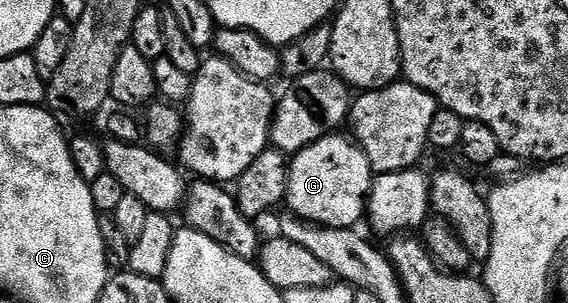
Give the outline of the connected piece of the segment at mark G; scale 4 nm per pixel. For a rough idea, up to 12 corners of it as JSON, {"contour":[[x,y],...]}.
{"contour":[[347,135],[291,157],[286,208],[324,228],[365,219],[374,173]]}

